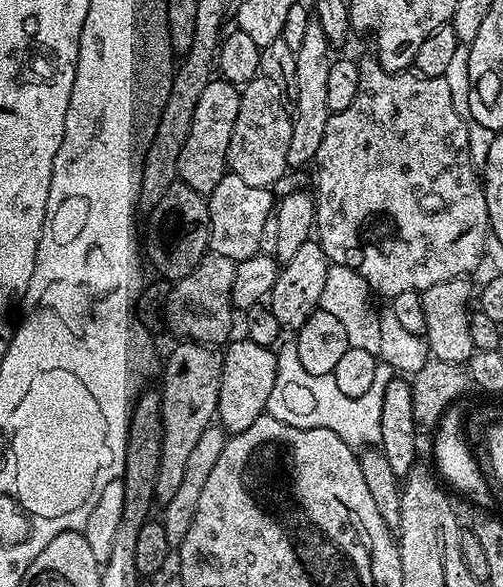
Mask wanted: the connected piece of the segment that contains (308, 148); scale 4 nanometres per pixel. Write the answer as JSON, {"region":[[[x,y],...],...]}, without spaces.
{"region":[[[312,19],[309,27],[305,27],[305,35],[301,42],[301,47],[295,51],[295,105],[293,101],[293,116],[291,118],[291,134],[289,135],[289,155],[287,164],[292,170],[299,169],[302,165],[310,166],[317,155],[317,147],[321,147],[321,138],[325,136],[325,127],[327,118],[331,116],[329,111],[329,102],[327,101],[327,77],[329,76],[329,67],[333,60],[333,47],[325,39],[325,31],[321,31],[318,21]]]}

